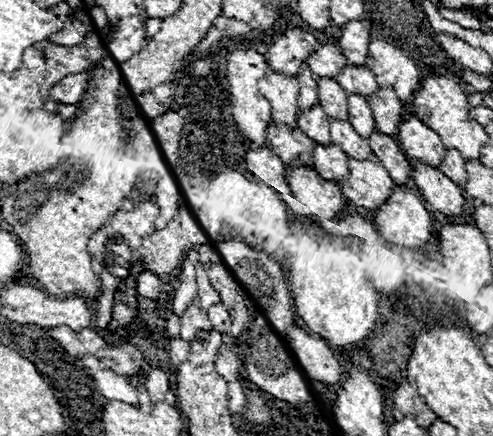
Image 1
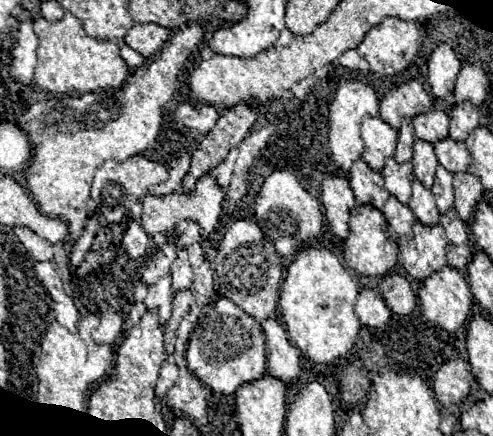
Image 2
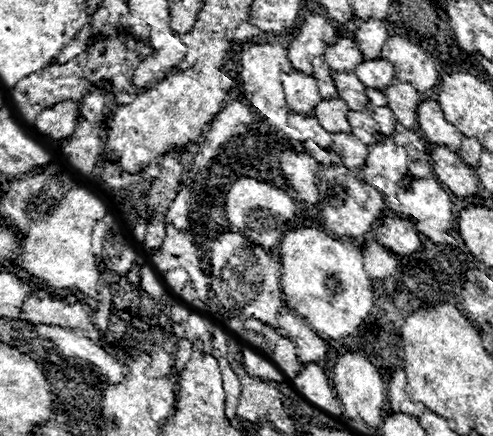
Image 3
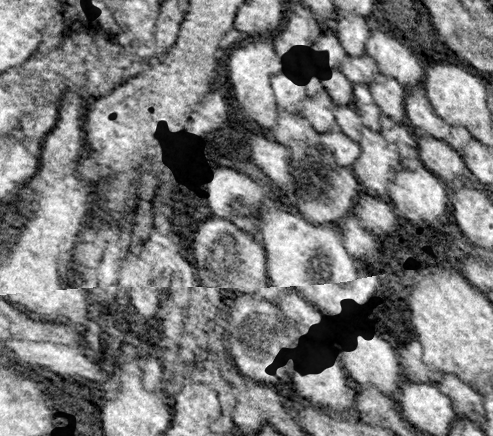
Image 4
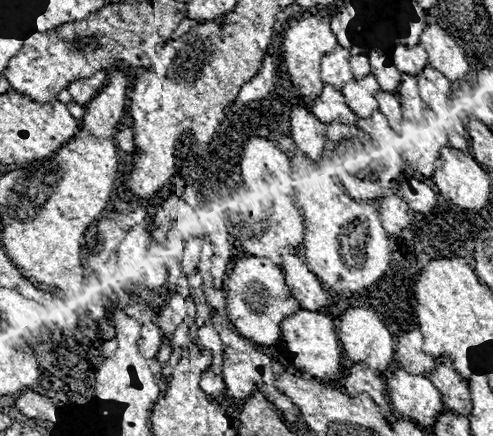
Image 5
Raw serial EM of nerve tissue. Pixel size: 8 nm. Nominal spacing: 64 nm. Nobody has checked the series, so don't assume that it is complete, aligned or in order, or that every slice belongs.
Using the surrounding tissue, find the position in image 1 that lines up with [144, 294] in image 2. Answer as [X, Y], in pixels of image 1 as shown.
[178, 337]

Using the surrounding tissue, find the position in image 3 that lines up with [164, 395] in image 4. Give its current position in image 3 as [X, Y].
[169, 381]

